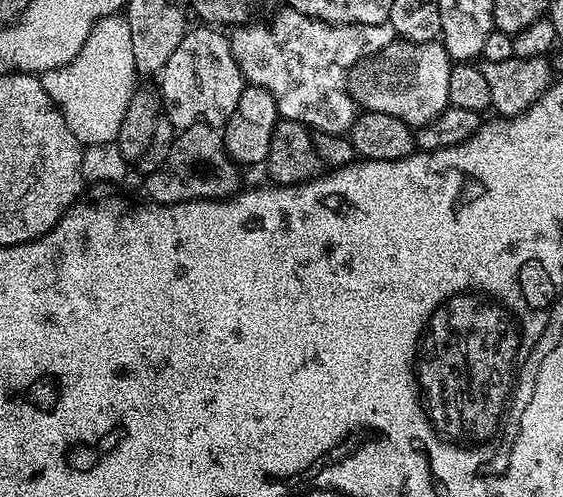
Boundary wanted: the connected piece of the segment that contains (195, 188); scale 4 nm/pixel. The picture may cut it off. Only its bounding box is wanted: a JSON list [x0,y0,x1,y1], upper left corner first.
[144,123,242,205]

